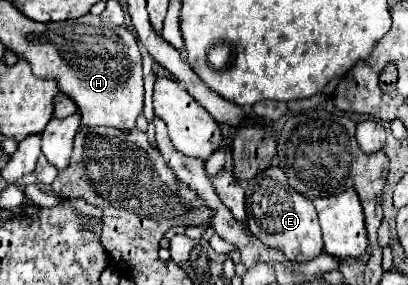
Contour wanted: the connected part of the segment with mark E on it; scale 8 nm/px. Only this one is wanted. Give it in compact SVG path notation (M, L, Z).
M270 166L264 174L256 174L252 182L242 182L246 192L246 220L248 228L268 246L280 248L288 258L296 262L308 262L322 254L322 236L320 224L310 198L296 194L292 186L288 186L288 178L280 166Z

